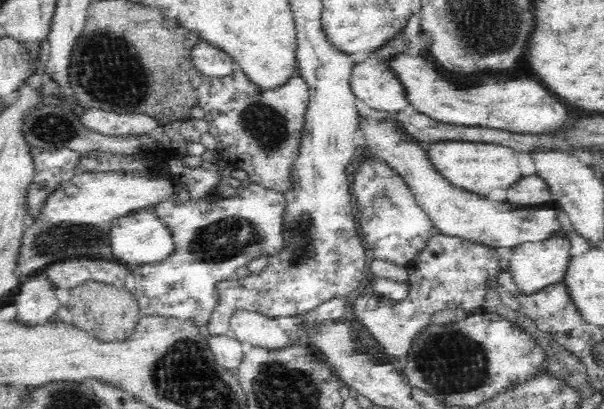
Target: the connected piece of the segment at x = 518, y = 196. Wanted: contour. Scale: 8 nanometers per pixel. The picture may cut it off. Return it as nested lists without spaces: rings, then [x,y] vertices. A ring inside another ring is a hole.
[[[538,175],[522,177],[508,193],[507,202],[518,206],[538,206],[553,201],[548,183]]]

